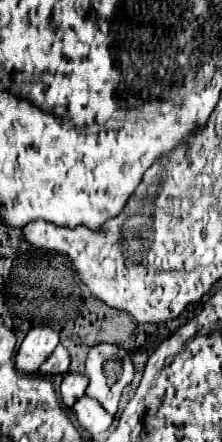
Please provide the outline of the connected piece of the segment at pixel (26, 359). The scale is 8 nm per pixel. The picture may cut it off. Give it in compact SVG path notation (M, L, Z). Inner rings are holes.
M36 325L24 337L16 353L16 369L20 373L36 373L58 345L58 331L50 325Z

